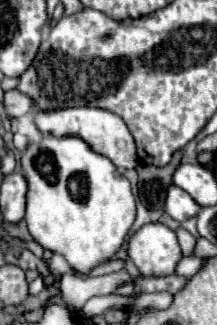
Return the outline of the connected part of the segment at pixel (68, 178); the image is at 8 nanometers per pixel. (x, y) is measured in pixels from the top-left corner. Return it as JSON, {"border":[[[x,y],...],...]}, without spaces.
{"border":[[[44,136],[40,142],[32,142],[22,154],[22,170],[28,180],[26,196],[26,224],[32,238],[52,254],[62,254],[72,270],[90,276],[90,272],[108,262],[124,244],[134,220],[136,220],[136,202],[128,178],[124,178],[118,168],[106,158],[96,154],[82,138],[78,136]]]}

